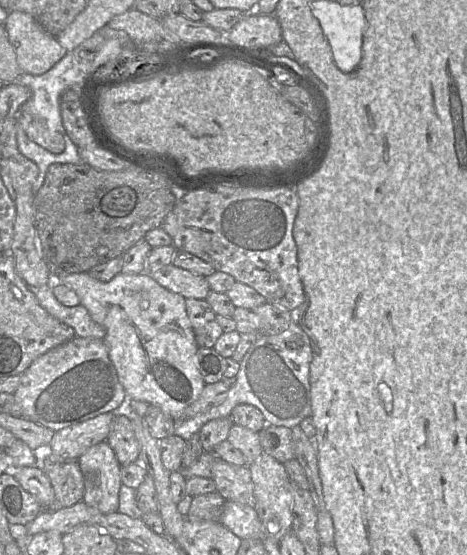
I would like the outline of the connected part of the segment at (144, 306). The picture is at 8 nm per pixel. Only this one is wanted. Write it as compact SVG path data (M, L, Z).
M88 272L71 273L53 277L53 283L61 283L66 287L70 288L71 290L73 290L79 297L80 304L87 309L92 320L106 329L104 342L107 346L109 357L117 371L119 381L123 385L128 399L139 400L146 402L149 405L157 406L165 414L170 416L175 422L179 422L182 419L188 419L184 418L185 409L198 399L206 384L199 370L199 362L198 362L199 346L197 345L195 334L191 326L188 314L186 312L185 298L182 295L171 292L168 289L161 286L150 276L148 272L142 272L138 274L120 272L118 275L116 275L110 281L107 282L101 282L91 277Z

